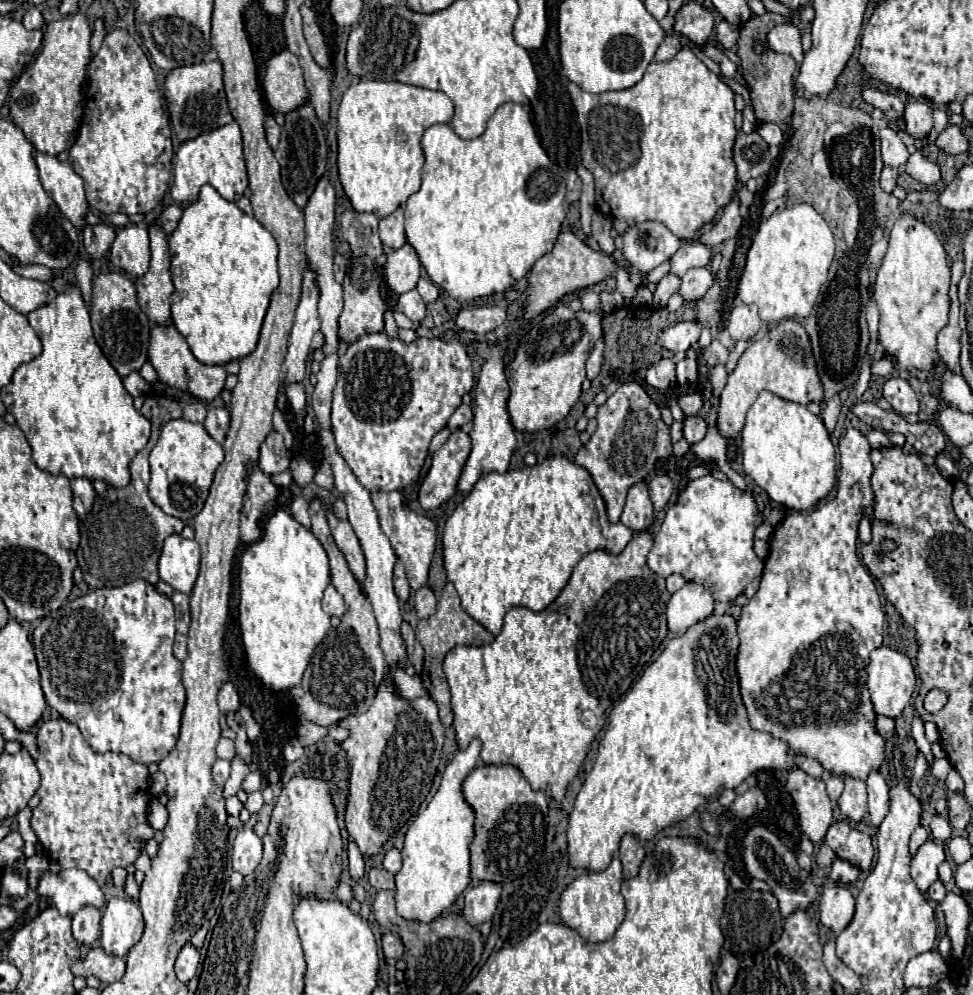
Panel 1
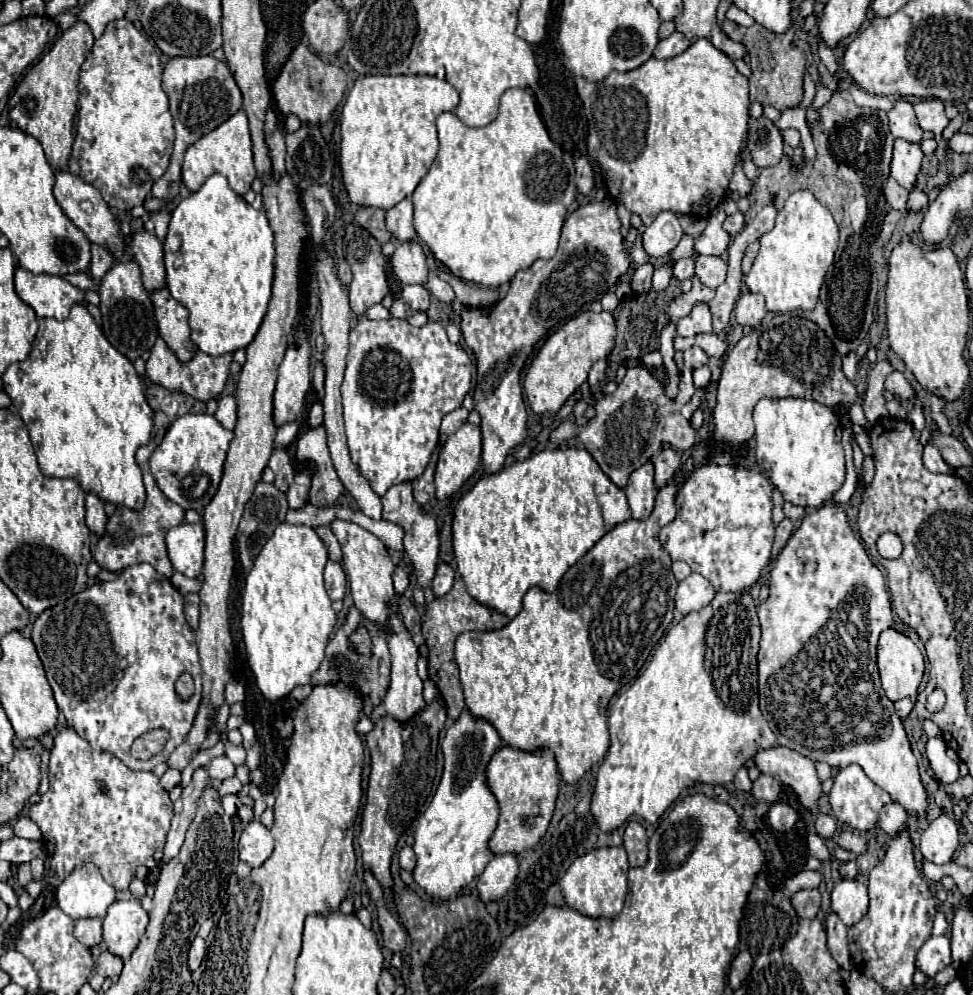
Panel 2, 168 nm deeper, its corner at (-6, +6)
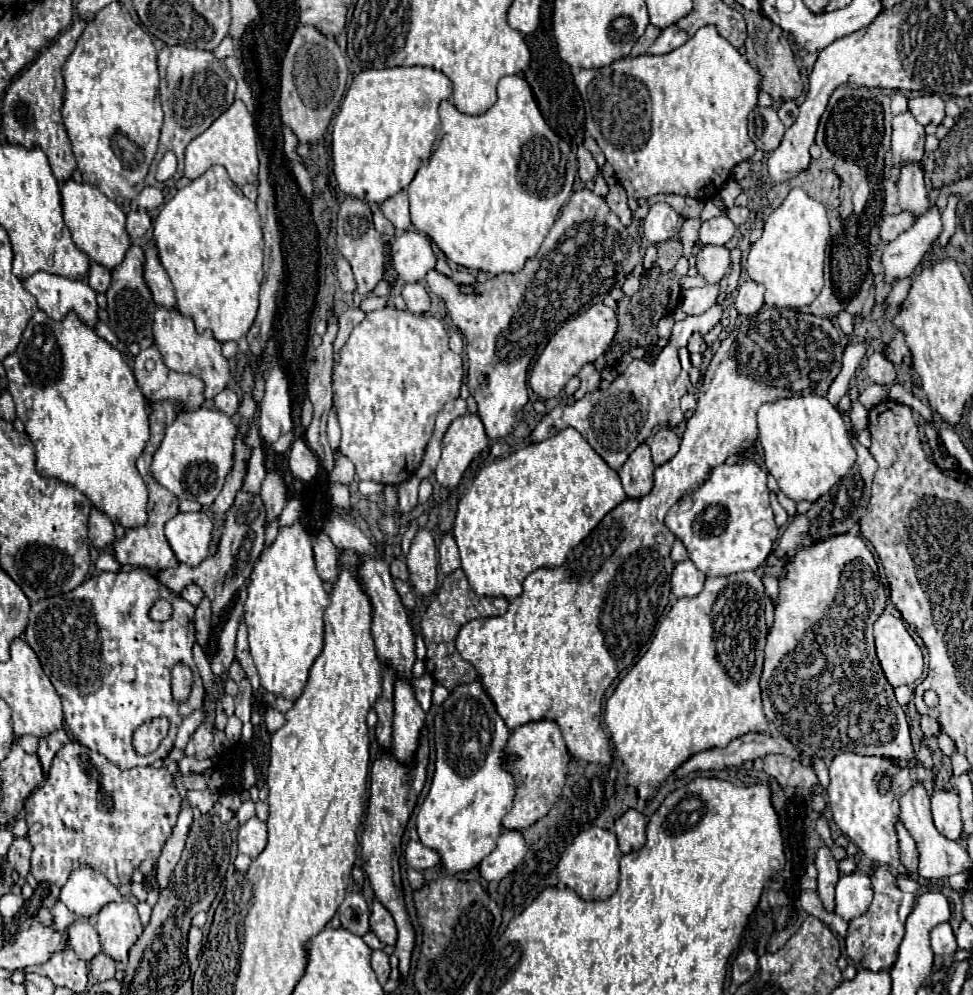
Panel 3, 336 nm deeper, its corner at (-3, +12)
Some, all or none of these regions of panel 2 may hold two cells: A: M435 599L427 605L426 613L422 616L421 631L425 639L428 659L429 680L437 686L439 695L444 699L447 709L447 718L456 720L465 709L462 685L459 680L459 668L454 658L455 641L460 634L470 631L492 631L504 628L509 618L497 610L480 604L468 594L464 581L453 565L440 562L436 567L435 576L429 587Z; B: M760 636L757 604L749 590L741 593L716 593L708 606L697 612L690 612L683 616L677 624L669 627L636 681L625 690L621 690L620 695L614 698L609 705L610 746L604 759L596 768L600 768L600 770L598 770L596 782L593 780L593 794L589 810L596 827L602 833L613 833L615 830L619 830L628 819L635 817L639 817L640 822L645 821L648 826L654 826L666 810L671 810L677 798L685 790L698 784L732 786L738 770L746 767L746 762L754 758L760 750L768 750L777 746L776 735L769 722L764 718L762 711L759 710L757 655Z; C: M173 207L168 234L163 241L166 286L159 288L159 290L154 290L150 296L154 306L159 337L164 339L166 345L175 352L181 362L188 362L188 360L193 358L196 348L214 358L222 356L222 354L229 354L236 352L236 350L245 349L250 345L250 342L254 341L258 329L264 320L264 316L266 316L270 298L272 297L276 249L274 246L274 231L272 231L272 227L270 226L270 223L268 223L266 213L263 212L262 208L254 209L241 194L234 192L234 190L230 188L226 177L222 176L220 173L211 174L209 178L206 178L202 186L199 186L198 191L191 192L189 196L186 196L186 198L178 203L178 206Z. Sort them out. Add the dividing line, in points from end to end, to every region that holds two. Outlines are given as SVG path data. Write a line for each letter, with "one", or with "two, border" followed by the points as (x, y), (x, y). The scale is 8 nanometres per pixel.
A: two, border (456, 574), (450, 589), (444, 595), (435, 598)
B: one
C: two, border (166, 286), (169, 293), (187, 309), (189, 338), (196, 347)

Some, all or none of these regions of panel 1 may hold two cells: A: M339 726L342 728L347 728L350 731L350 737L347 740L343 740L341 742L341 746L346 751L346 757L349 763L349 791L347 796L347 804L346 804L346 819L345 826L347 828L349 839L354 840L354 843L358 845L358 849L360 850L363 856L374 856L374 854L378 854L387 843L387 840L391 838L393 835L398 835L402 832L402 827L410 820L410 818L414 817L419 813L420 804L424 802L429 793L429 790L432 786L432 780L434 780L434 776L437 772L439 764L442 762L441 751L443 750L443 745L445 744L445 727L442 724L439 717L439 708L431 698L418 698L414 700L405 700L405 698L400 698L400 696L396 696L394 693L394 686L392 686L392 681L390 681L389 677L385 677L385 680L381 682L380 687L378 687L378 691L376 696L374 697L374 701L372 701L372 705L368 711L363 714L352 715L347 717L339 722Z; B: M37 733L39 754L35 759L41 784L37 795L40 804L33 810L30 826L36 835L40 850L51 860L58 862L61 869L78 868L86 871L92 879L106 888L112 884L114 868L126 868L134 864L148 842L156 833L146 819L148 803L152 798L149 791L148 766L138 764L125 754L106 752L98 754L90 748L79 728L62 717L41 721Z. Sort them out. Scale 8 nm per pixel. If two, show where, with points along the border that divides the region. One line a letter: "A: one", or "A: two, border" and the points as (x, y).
A: one
B: one

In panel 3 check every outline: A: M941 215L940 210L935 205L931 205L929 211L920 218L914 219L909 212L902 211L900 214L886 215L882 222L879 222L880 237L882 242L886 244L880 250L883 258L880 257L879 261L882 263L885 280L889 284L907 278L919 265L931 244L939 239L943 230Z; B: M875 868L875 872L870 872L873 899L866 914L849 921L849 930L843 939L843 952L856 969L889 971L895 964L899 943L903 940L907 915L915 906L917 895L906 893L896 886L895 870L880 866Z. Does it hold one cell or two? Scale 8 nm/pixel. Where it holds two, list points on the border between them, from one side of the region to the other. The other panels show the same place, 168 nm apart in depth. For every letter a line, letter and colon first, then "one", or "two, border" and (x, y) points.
A: two, border (915, 219), (908, 228), (886, 244)
B: one

